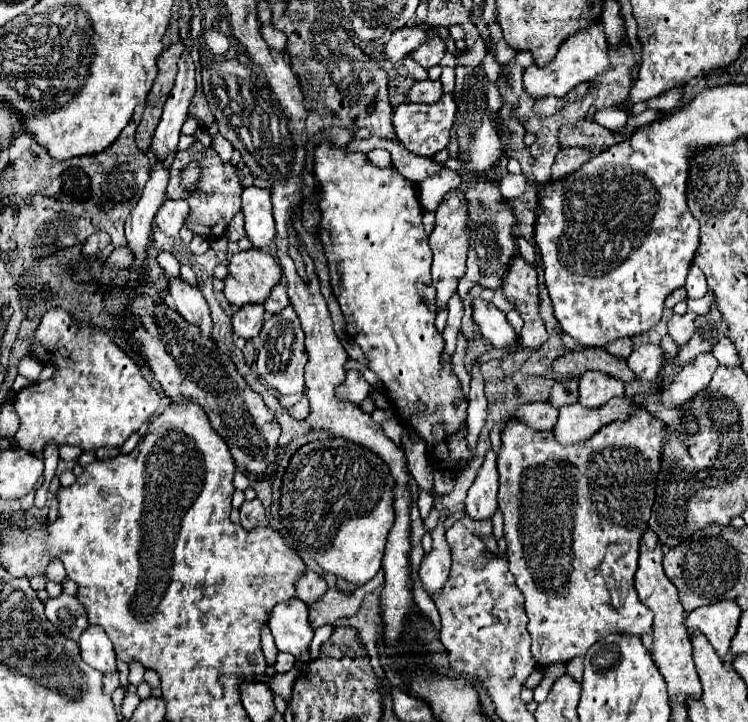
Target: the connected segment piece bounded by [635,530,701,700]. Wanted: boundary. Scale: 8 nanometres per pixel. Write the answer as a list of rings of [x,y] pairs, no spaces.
[[[647,530],[643,534],[641,542],[641,554],[639,554],[639,568],[635,574],[635,590],[639,594],[639,600],[653,610],[655,620],[653,620],[653,646],[651,646],[651,658],[657,664],[659,672],[663,674],[667,688],[669,688],[669,698],[671,700],[687,700],[687,698],[699,698],[701,696],[701,682],[693,664],[693,648],[687,630],[683,628],[683,618],[685,610],[677,600],[677,588],[669,582],[669,578],[663,572],[661,566],[663,558],[663,548],[655,536],[655,532]]]

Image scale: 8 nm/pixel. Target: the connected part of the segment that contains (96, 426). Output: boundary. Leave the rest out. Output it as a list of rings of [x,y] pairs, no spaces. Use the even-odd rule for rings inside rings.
[[[49,310],[35,332],[31,354],[45,364],[53,362],[57,372],[51,380],[31,384],[15,394],[13,406],[21,418],[15,442],[27,452],[41,452],[47,444],[69,444],[81,450],[123,446],[123,442],[149,420],[159,406],[157,390],[143,378],[137,362],[125,354],[109,334],[79,328],[61,310]]]

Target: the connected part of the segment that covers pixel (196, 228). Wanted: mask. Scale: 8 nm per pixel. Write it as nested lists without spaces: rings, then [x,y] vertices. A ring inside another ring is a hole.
[[[197,142],[197,144],[193,144],[189,150],[175,154],[175,160],[173,160],[171,168],[169,168],[167,196],[169,196],[171,200],[181,200],[181,198],[185,198],[185,200],[189,202],[191,212],[189,212],[189,218],[187,218],[187,224],[185,224],[185,226],[187,226],[193,234],[199,234],[199,236],[203,236],[203,238],[207,238],[207,240],[215,240],[215,238],[223,236],[223,232],[225,232],[225,228],[227,228],[227,224],[229,224],[229,220],[231,220],[231,218],[239,212],[239,208],[241,208],[241,192],[243,192],[243,186],[241,186],[241,182],[239,182],[239,176],[235,174],[235,170],[233,170],[229,164],[221,162],[219,154],[217,154],[213,148],[211,148],[211,150],[205,150],[205,148]],[[191,158],[203,158],[203,170],[211,170],[211,182],[207,182],[207,184],[203,186],[203,194],[189,194],[189,192],[183,190],[181,184],[179,184],[179,170],[181,170],[181,166],[185,166]]]

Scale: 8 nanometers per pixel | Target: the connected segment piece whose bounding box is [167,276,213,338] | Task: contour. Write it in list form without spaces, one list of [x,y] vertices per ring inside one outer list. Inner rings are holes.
[[[169,278],[169,294],[171,294],[171,302],[177,308],[177,312],[193,326],[197,326],[201,330],[203,336],[211,338],[211,330],[213,330],[213,322],[209,316],[209,306],[201,294],[199,288],[189,286],[187,282],[183,282],[181,278]]]

